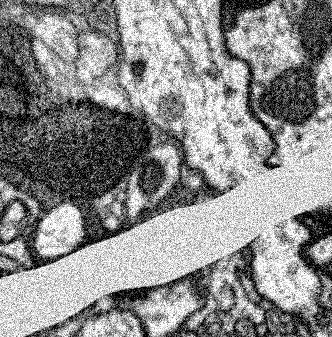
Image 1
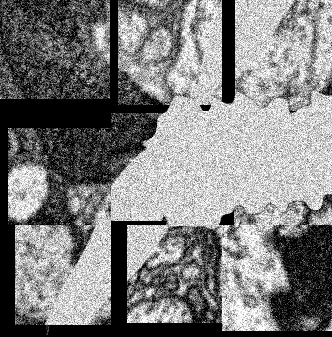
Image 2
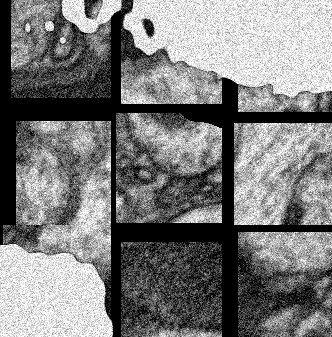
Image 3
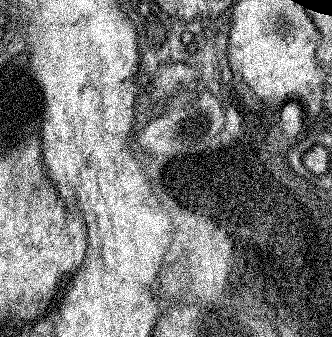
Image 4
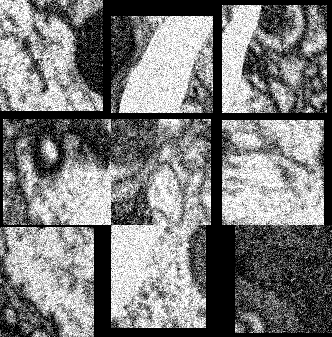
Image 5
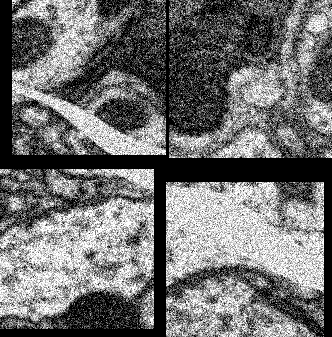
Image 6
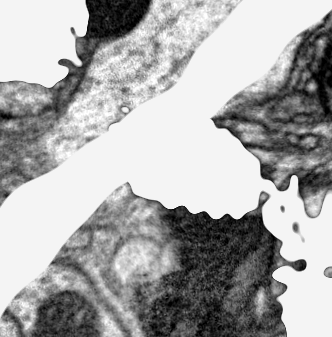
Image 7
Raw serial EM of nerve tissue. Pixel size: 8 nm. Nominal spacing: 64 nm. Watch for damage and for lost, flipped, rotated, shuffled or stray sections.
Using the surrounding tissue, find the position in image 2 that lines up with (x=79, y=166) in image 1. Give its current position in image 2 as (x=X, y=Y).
(x=73, y=134)

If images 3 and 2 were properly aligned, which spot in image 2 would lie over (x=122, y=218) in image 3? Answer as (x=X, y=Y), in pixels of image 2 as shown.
(x=188, y=252)

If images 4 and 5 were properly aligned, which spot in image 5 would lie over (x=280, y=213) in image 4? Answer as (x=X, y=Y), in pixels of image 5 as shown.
(x=265, y=254)

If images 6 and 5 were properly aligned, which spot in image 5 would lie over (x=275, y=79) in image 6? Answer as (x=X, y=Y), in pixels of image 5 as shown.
(x=157, y=193)

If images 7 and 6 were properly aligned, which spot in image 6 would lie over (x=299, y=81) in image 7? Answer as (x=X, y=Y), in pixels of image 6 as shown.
(x=1, y=220)

